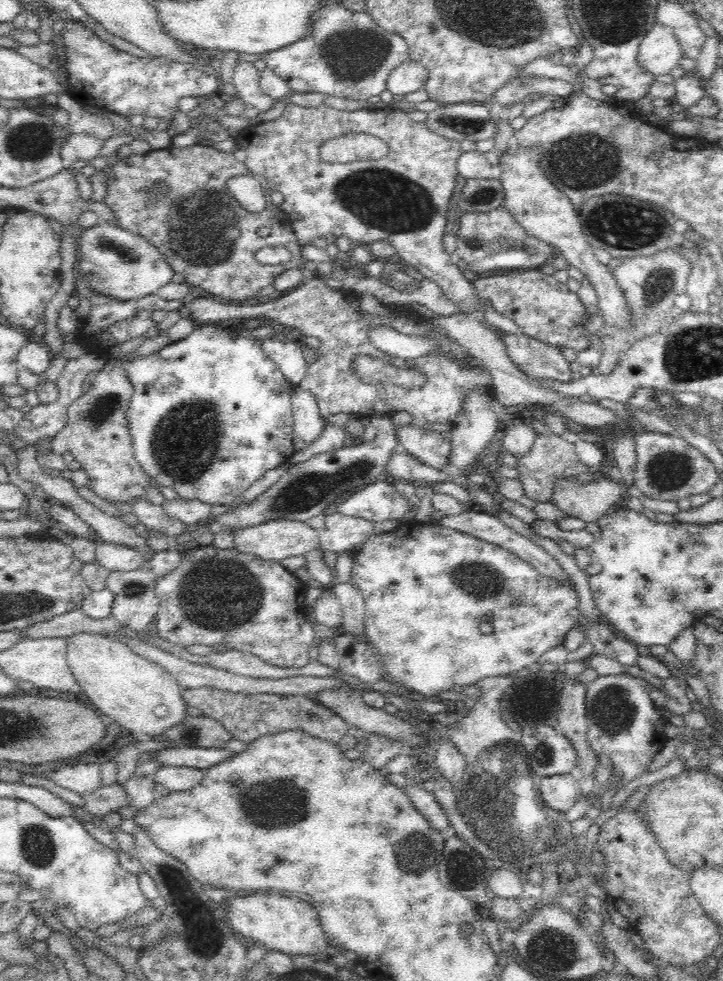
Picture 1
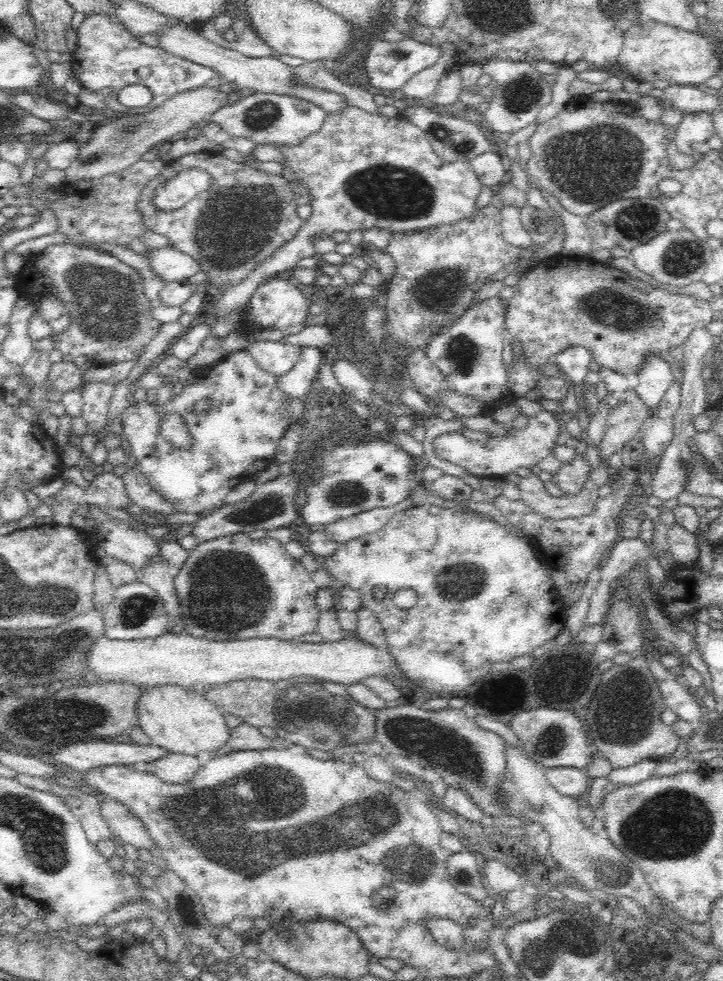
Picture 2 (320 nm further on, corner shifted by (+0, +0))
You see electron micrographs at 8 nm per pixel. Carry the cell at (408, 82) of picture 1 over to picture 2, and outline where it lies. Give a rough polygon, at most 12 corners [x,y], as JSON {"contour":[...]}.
{"contour":[[443,43],[439,61],[412,76],[401,88],[405,97],[428,99],[458,51]]}

